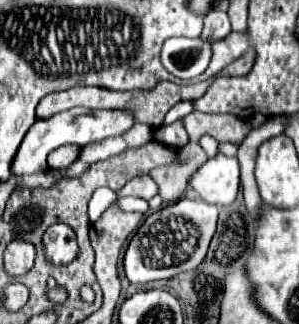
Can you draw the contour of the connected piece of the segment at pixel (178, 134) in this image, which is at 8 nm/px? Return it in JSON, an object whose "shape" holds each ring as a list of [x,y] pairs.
{"shape":[[[180,120],[174,122],[174,124],[170,124],[170,126],[158,128],[158,130],[154,132],[154,136],[156,136],[158,140],[162,140],[162,142],[166,142],[166,144],[172,144],[172,146],[178,146],[178,148],[182,148],[182,146],[188,144],[188,134],[186,134],[186,130],[184,130],[184,126],[182,126]]]}

